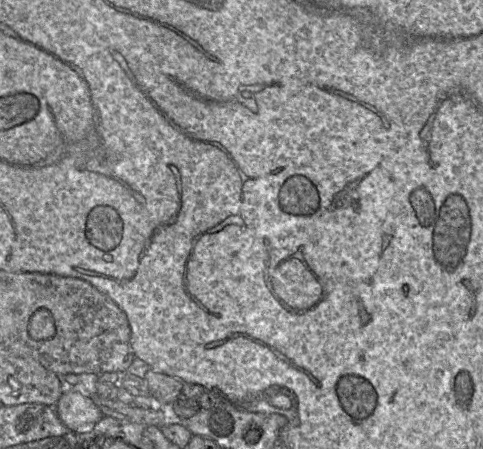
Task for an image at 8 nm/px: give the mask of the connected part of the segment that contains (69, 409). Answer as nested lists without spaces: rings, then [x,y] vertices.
[[[65,388],[54,408],[63,424],[73,432],[91,430],[104,416],[89,396],[73,388]]]

